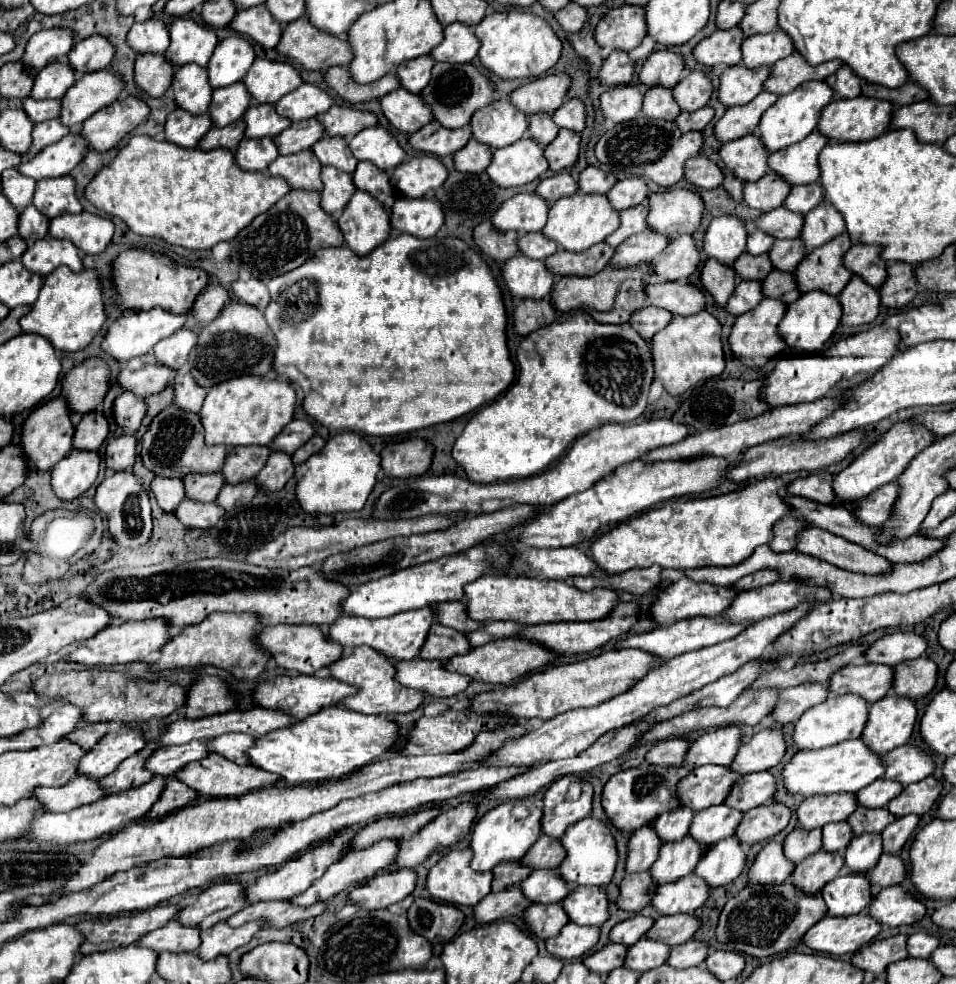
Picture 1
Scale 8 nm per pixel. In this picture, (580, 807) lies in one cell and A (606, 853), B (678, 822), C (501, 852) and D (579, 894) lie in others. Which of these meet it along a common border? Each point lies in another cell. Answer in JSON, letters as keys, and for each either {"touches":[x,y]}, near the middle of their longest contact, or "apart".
{"A":{"touches":[573,824]},"B":"apart","C":{"touches":[540,818]},"D":"apart"}

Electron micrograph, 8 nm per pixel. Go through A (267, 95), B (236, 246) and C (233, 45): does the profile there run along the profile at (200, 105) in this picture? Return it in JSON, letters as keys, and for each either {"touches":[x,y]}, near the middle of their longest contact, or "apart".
{"A":"apart","B":"apart","C":{"touches":[207,78]}}

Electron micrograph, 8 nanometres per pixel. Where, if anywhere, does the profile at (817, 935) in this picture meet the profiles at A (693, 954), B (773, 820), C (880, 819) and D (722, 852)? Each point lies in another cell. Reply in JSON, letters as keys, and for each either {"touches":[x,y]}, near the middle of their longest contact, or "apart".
{"A":"apart","B":"apart","C":"apart","D":"apart"}

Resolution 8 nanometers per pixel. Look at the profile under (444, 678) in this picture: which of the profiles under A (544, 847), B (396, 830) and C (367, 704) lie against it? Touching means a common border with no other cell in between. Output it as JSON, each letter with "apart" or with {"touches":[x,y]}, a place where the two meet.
{"A":"apart","B":"apart","C":{"touches":[402,684]}}

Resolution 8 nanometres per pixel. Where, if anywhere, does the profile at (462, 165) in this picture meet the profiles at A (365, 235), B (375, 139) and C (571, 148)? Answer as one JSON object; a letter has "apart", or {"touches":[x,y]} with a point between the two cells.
{"A":"apart","B":"apart","C":"apart"}

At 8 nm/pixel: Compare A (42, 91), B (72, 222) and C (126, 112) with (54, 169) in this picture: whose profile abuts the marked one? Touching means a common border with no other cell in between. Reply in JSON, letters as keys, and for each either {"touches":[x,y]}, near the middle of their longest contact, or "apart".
{"A":"apart","B":"apart","C":{"touches":[84,139]}}

